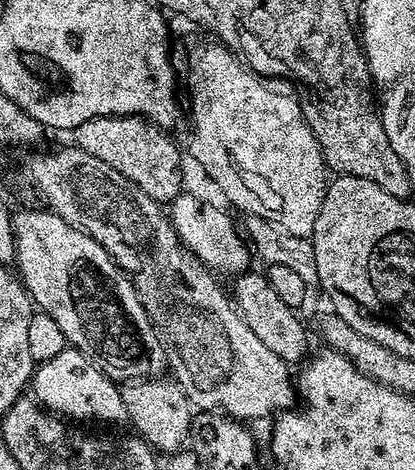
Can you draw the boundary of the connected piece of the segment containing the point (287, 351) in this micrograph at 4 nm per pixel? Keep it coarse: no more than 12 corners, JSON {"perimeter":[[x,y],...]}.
{"perimeter":[[244,272],[232,301],[280,359],[301,364],[308,337],[267,276]]}

